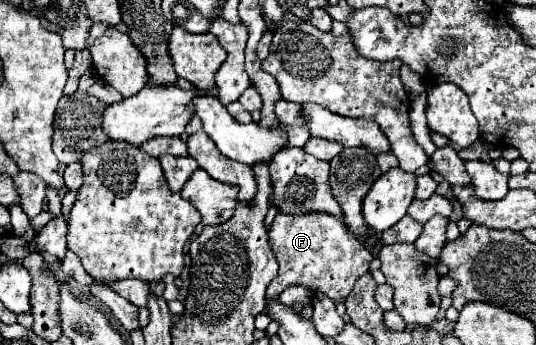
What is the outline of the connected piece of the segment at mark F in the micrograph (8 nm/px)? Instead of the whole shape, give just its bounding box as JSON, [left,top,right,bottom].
[267,211,373,303]

